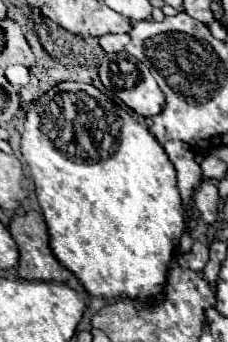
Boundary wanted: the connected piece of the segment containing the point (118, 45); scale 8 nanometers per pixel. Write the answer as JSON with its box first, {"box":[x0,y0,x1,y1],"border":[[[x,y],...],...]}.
{"box":[100,35,128,53],"border":[[[104,35],[100,39],[100,47],[106,53],[114,53],[114,51],[122,51],[128,43],[128,35]]]}

